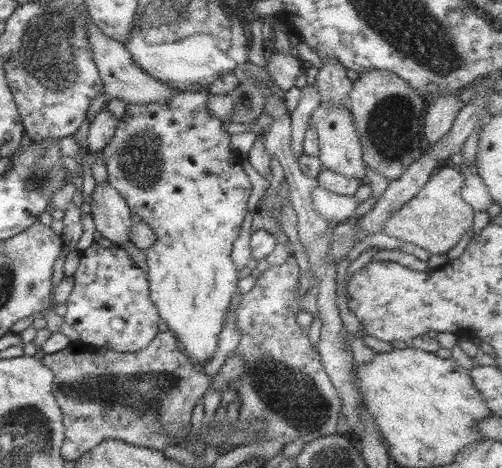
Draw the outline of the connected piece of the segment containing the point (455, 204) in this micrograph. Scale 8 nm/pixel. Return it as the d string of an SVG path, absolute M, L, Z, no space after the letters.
M441 166L430 181L387 221L382 232L424 248L431 255L445 255L467 230L473 228L475 211L461 198L465 177L459 168Z

